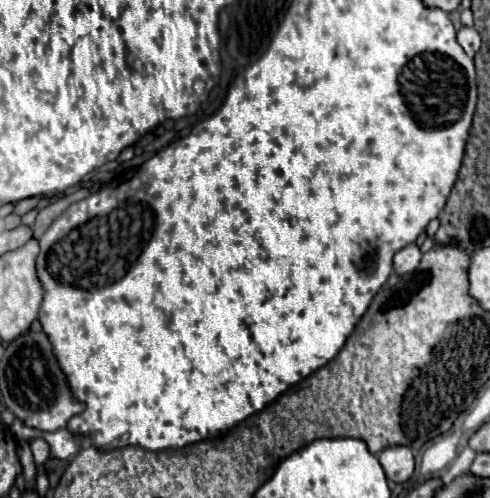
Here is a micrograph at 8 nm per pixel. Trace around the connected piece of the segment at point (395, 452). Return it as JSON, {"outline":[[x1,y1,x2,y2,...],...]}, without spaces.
{"outline":[[388,446,378,452,378,460,392,482,406,482,414,474,414,454,404,446]]}

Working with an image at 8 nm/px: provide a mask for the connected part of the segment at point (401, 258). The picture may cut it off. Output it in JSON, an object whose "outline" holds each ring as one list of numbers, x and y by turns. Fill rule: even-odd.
{"outline":[[410,244,410,246,402,248,402,250,394,256,394,262,392,262,394,272,396,272,398,276,404,276,404,274,412,272,412,270,418,266,420,256,422,256,422,254,420,254,420,250,418,250,416,244]]}

